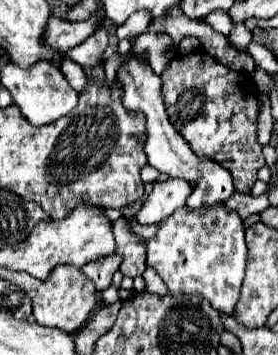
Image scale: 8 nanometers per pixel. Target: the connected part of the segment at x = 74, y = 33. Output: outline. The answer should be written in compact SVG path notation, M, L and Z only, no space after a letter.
M50 17L46 27L44 27L44 35L42 35L42 43L48 45L54 51L70 51L76 45L80 45L82 41L86 41L98 27L98 17L88 19L88 21L64 21L58 17Z

